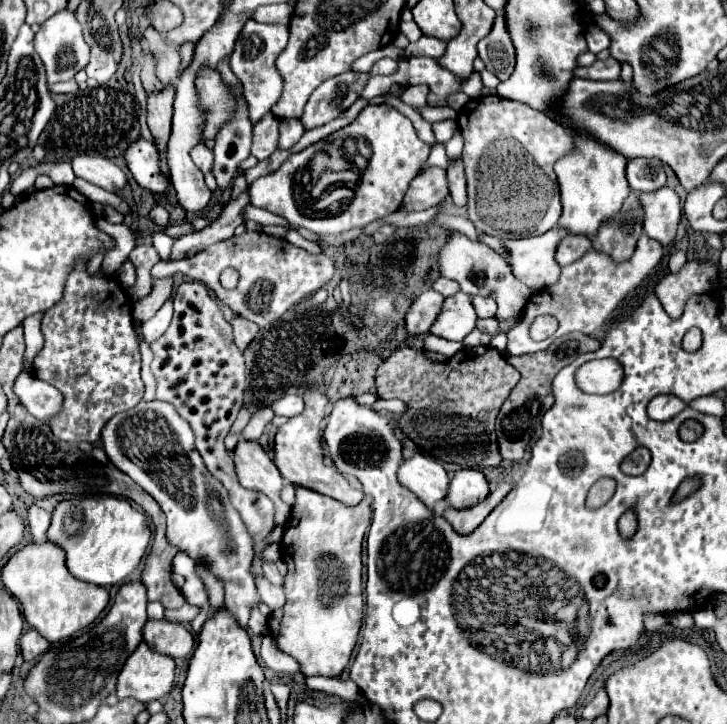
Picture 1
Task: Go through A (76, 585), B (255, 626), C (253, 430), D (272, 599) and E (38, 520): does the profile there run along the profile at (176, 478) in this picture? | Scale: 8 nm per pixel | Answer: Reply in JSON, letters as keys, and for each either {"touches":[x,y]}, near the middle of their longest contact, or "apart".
{"A":"apart","B":{"touches":[250,615]},"C":"apart","D":{"touches":[257,590]},"E":"apart"}

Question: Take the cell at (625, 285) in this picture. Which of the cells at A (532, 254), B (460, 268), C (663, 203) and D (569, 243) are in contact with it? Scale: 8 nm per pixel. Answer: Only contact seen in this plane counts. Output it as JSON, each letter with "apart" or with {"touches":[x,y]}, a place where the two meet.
{"A":{"touches":[554,282]},"B":{"touches":[525,303]},"C":{"touches":[655,240]},"D":{"touches":[577,259]}}

